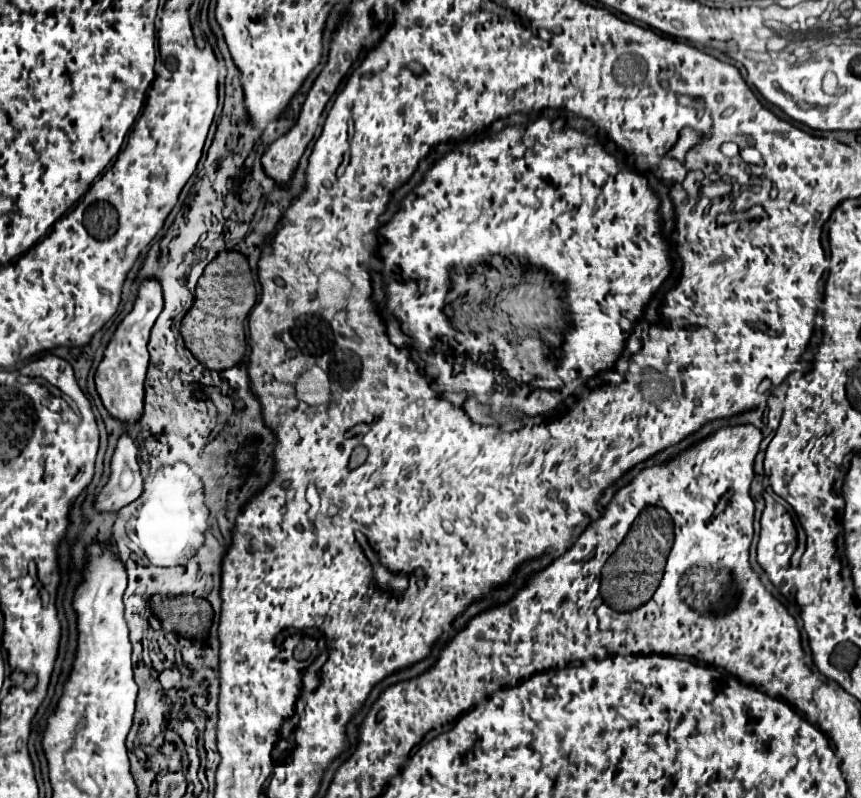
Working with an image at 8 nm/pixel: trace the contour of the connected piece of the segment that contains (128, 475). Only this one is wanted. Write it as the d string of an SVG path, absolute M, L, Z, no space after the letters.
M124 433L112 457L110 481L96 497L98 511L118 511L142 493L142 477L136 461L136 451L138 449L132 437Z

